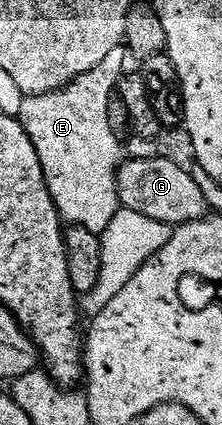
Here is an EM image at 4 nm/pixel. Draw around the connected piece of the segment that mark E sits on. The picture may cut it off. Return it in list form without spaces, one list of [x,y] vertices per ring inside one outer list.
[[[124,46],[111,49],[91,73],[83,73],[57,91],[25,97],[19,116],[27,137],[31,137],[31,145],[35,145],[35,153],[39,153],[47,189],[62,220],[98,236],[111,225],[111,217],[121,207],[117,170],[125,162],[127,152],[120,137],[113,132],[115,123],[109,102],[115,97],[118,81],[126,74],[125,59]]]

